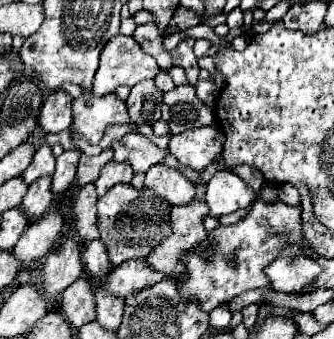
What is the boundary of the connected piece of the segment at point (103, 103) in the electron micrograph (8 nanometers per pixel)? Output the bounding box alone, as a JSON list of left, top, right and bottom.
[74,90,130,144]

